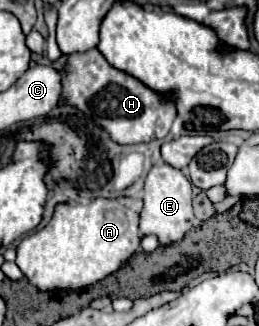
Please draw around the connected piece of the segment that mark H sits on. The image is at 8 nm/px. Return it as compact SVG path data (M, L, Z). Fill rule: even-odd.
M99 49L69 55L67 71L63 77L63 99L61 103L75 105L89 121L95 121L107 129L117 143L145 143L153 139L165 139L177 117L173 99L151 91L147 85L139 83L133 75L119 71L103 59Z

